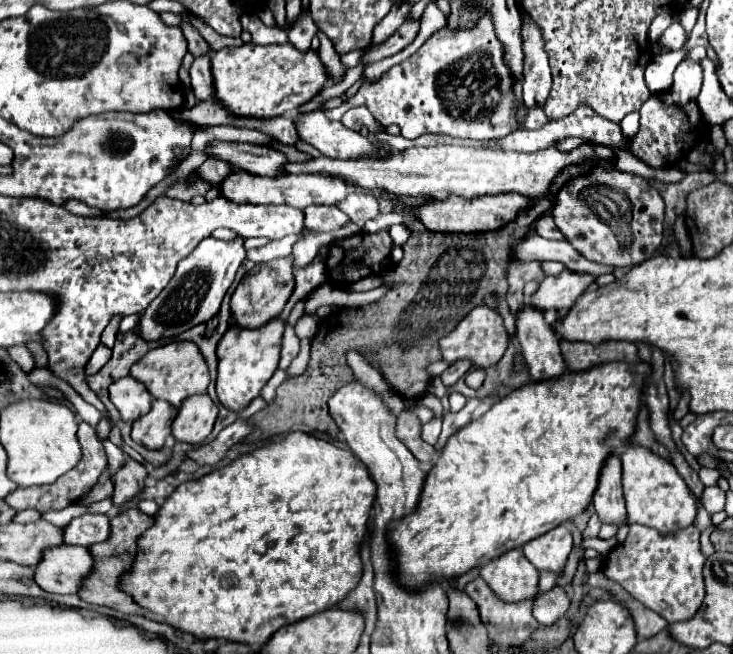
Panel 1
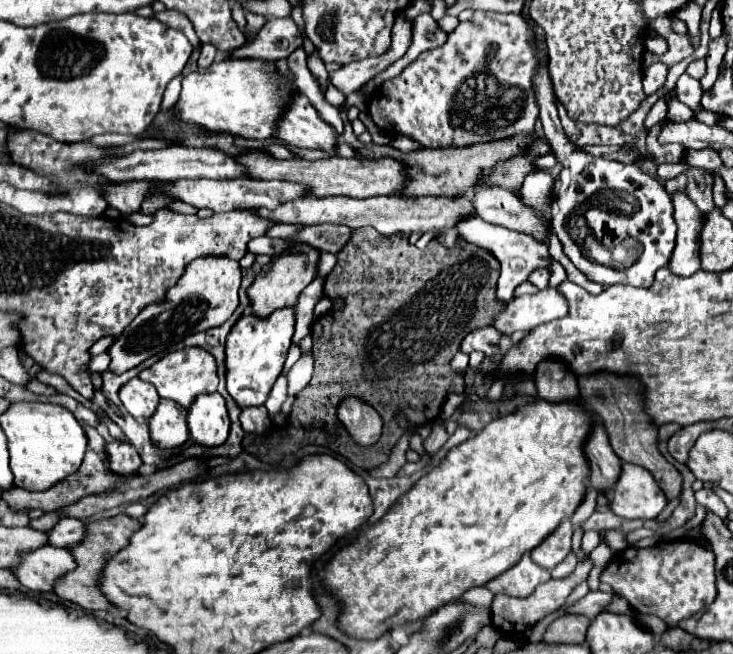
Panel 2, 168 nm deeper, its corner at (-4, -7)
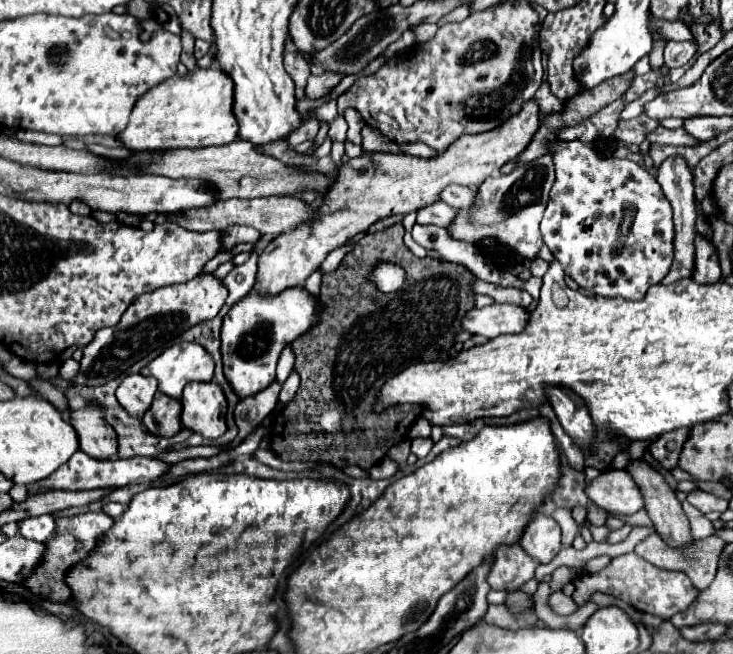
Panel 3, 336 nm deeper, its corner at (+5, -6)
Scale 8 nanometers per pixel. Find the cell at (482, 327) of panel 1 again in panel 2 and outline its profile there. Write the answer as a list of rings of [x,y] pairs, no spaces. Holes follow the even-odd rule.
[[[486,326],[486,328],[478,328],[474,332],[470,332],[464,340],[462,340],[462,346],[460,350],[470,354],[472,350],[480,350],[484,352],[486,356],[490,354],[496,354],[498,352],[498,340],[500,340],[500,332],[494,330],[492,326]]]

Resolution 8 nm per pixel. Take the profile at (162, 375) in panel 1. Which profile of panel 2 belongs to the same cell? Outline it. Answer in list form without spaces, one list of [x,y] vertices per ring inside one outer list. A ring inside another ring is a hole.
[[[182,348],[182,350],[166,354],[162,360],[158,360],[150,368],[142,370],[140,380],[154,384],[162,398],[174,400],[184,408],[188,408],[198,394],[216,392],[216,386],[218,386],[214,356],[210,352],[206,352],[206,350],[202,350],[202,348]]]

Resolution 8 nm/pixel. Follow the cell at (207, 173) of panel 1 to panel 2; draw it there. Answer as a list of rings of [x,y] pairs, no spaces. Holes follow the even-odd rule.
[[[128,182],[128,184],[104,184],[100,186],[100,192],[110,208],[116,208],[122,214],[138,212],[140,202],[146,198],[146,192],[150,190],[150,184],[154,182]]]

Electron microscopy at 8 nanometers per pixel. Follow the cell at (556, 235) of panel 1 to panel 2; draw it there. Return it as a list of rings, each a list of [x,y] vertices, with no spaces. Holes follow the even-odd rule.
[[[488,186],[482,190],[474,190],[470,202],[474,206],[476,216],[480,216],[486,222],[530,234],[542,242],[548,236],[548,226],[542,220],[542,216],[522,206],[518,194],[514,194],[512,190]]]

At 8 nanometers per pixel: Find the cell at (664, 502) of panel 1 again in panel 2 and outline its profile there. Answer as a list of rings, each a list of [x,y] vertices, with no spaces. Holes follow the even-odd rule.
[[[624,464],[618,482],[612,488],[610,508],[622,518],[656,518],[668,504],[664,492],[648,470],[636,464]]]

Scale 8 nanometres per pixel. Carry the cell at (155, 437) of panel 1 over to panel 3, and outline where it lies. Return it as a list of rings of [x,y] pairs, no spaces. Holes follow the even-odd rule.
[[[155,393],[153,405],[143,415],[143,425],[149,433],[159,437],[175,437],[181,431],[181,401],[165,397],[163,393]]]

